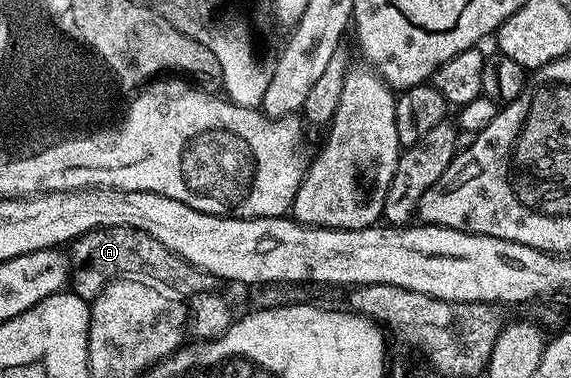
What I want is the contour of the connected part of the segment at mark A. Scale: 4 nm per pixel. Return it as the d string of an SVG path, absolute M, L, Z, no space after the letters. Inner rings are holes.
M95 228L75 241L74 248L77 252L70 256L73 264L70 288L89 302L96 300L107 284L125 278L155 282L180 298L213 291L218 284L215 276L201 272L178 254L166 250L158 238L150 238L150 234L137 228Z

